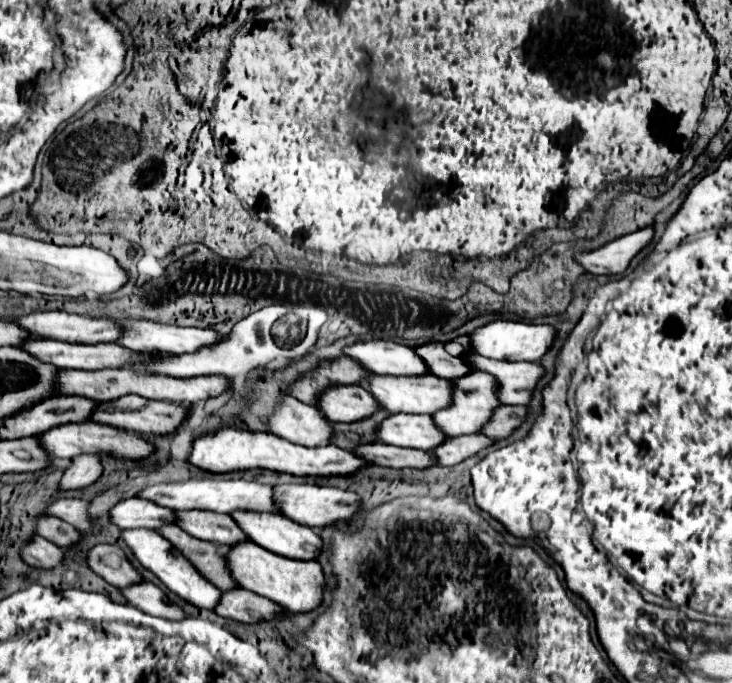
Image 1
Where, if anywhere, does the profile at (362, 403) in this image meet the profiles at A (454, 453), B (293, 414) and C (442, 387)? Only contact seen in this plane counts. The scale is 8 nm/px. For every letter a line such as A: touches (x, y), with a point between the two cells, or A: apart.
A: apart
B: touches (324, 414)
C: touches (373, 396)

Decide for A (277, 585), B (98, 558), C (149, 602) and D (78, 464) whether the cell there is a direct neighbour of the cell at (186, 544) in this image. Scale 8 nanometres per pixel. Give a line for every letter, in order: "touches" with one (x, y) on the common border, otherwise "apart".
A: touches (229, 569)
B: apart
C: apart
D: apart

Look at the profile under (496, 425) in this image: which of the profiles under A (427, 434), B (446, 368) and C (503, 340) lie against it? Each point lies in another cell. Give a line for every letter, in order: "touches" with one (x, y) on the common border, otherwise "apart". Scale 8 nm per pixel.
A: apart
B: apart
C: apart

